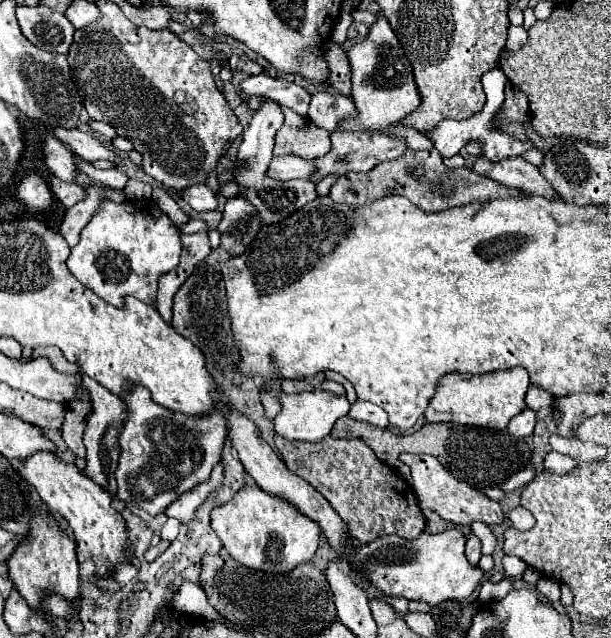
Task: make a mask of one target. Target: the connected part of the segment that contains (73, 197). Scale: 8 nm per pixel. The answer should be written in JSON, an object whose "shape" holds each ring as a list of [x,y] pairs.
{"shape":[[[50,177],[52,193],[64,203],[64,207],[72,207],[82,199],[82,187],[78,183],[64,183],[58,177]]]}

